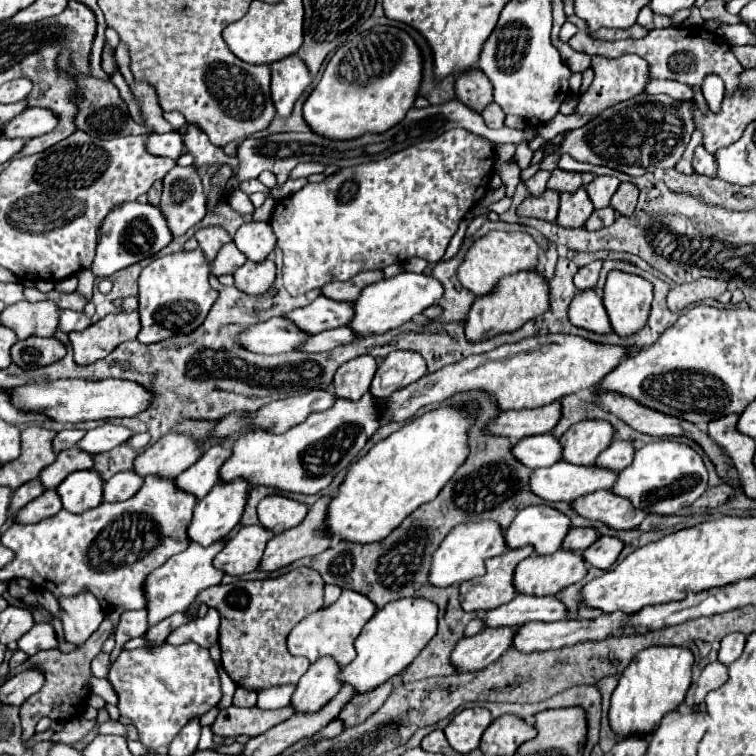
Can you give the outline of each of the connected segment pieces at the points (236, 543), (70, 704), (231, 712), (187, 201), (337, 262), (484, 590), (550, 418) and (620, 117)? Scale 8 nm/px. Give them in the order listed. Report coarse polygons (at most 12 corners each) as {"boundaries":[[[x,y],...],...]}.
{"boundaries":[[[243,526],[213,564],[231,576],[259,568],[273,532]],[[119,614],[73,652],[37,652],[9,676],[39,664],[43,688],[21,704],[23,740],[41,716],[77,716],[89,694],[89,664]],[[225,708],[213,722],[217,736],[259,736],[295,714]],[[195,168],[163,178],[159,210],[175,238],[203,220],[205,194]],[[453,128],[279,200],[285,290],[439,262],[495,146]],[[509,548],[461,584],[461,606],[493,610],[515,598],[513,572],[535,552]],[[561,402],[533,410],[507,410],[491,432],[511,440],[551,432]],[[667,94],[615,104],[557,150],[631,176],[673,168],[691,108]]]}

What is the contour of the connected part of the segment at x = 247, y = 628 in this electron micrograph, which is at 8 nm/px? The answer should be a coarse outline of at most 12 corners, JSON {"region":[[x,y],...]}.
{"region":[[299,566],[211,586],[223,670],[259,693],[297,684],[311,662],[287,634],[323,606],[325,580]]}

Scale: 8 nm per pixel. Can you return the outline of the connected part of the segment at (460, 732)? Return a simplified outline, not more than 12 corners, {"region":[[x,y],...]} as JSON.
{"region":[[485,708],[455,714],[445,728],[451,748],[475,750],[491,720]]}

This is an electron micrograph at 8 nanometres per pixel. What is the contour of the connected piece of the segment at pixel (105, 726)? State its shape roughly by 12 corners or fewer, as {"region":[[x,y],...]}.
{"region":[[109,718],[99,724],[99,734],[121,734],[125,726],[119,720]]}

